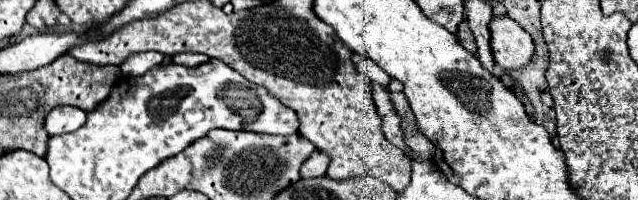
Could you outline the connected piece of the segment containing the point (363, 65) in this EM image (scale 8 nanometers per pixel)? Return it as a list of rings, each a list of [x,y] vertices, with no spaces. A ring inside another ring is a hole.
[[[357,54],[357,56],[355,56],[355,62],[357,62],[357,68],[359,68],[369,80],[373,80],[373,82],[377,82],[377,84],[383,84],[385,88],[389,86],[389,82],[391,82],[389,74],[387,74],[385,70],[381,70],[371,58]]]

